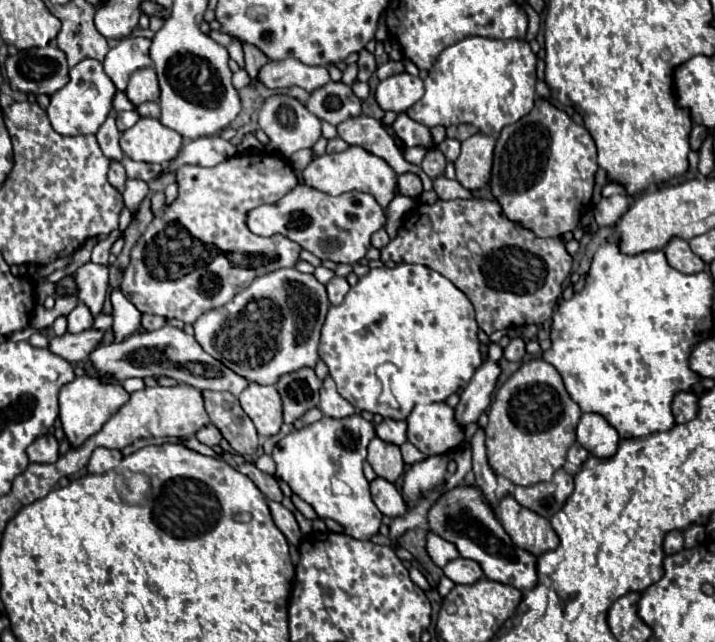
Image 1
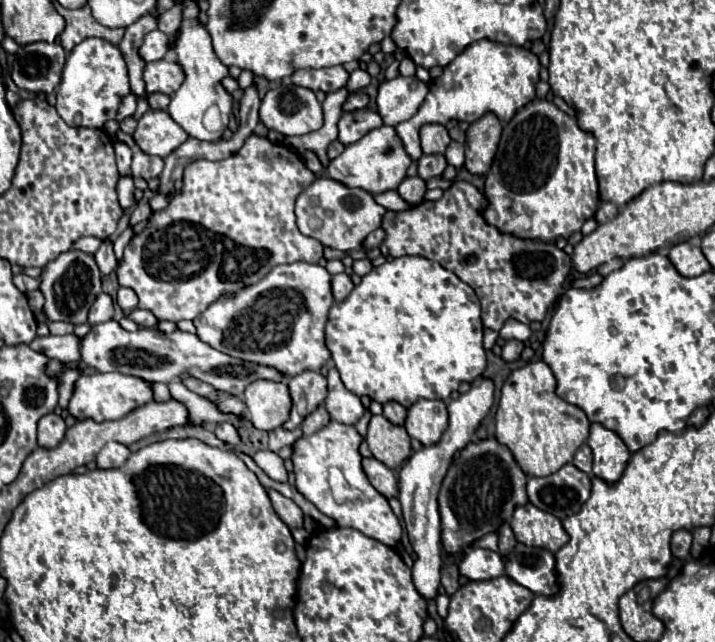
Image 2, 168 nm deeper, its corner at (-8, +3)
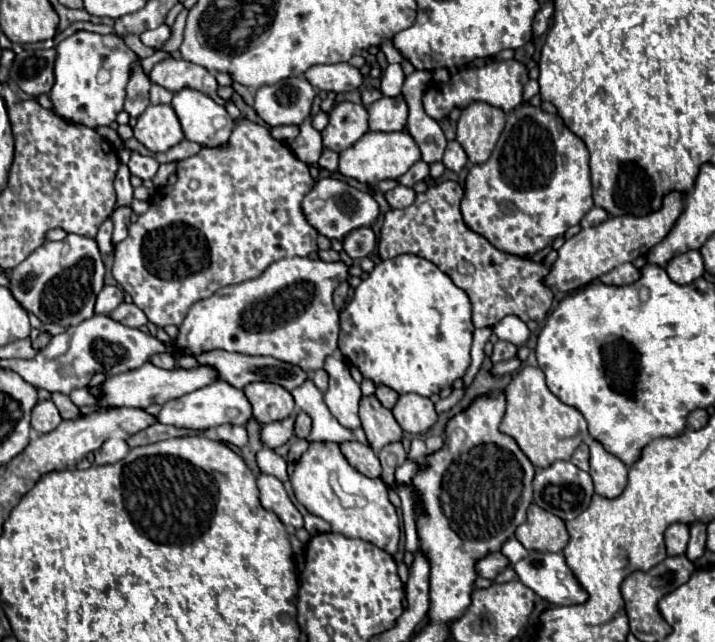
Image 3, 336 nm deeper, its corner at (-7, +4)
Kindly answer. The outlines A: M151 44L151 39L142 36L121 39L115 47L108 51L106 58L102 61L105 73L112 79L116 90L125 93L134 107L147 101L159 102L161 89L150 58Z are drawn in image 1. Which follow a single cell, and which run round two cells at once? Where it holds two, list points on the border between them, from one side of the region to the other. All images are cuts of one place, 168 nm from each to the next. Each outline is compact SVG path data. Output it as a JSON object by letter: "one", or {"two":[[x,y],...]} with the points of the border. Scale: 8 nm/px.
{"A":{"two":[[152,66],[148,65],[138,68],[129,77],[125,92]]}}

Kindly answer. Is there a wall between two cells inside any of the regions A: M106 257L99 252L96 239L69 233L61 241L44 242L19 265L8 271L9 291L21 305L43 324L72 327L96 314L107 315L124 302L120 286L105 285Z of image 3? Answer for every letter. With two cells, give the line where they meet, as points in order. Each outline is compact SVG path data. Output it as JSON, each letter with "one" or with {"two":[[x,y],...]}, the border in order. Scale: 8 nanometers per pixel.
{"A":{"two":[[104,284],[95,297],[93,307],[95,314]]}}

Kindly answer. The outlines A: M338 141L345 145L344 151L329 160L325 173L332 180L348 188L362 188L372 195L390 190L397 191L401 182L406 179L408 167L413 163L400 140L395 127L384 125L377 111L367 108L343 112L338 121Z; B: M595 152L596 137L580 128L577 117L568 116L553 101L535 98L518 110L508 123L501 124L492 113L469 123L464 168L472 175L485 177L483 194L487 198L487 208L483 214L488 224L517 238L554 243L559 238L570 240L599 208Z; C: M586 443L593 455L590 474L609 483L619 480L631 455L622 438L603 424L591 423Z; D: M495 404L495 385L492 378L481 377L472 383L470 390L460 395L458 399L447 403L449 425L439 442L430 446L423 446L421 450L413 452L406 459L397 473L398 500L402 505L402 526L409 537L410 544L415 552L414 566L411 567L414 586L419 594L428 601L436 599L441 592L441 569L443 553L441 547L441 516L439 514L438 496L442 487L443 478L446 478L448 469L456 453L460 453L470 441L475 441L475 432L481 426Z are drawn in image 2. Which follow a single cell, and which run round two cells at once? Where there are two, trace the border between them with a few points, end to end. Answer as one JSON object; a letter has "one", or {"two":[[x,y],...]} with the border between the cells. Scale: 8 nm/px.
{"A":{"two":[[383,125],[371,129],[356,141],[345,146]]},"B":{"two":[[503,124],[495,153],[485,176]]},"C":"one","D":"one"}

